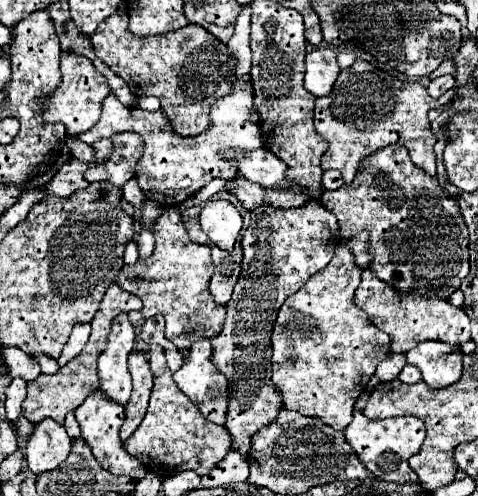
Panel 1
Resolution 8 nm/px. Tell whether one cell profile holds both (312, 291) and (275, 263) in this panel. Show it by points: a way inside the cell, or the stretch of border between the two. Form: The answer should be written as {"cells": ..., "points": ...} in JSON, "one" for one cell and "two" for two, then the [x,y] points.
{"cells":"two","points":[[271,359],[271,336],[280,307],[282,307],[284,301],[290,295],[302,289],[312,275],[322,271],[333,259],[336,245],[342,241]]}

